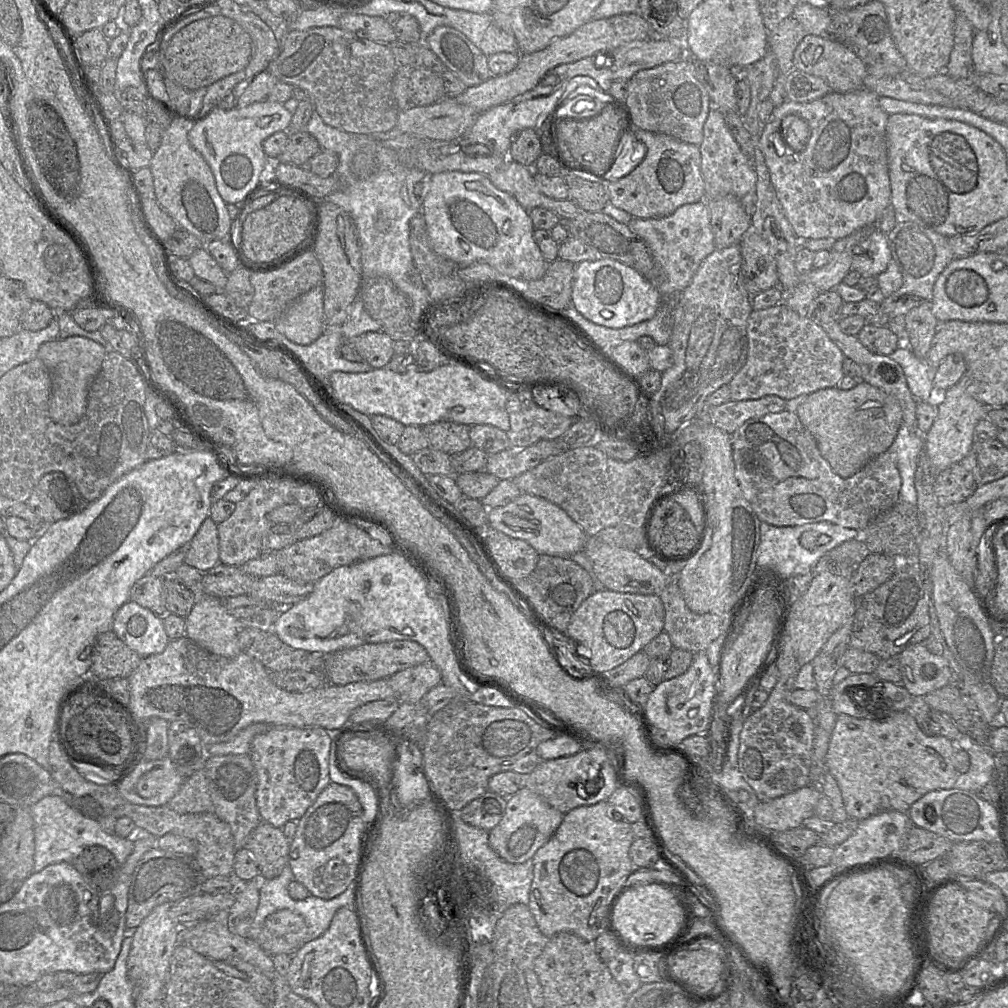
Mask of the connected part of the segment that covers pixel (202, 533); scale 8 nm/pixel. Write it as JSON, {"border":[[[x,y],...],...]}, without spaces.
{"border":[[[207,517],[189,543],[184,563],[206,572],[219,561],[219,539],[217,524]]]}

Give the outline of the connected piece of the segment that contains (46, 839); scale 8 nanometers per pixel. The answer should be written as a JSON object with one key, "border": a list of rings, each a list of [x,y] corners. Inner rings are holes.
{"border":[[[47,795],[30,807],[34,820],[35,854],[33,872],[58,863],[71,863],[73,859],[89,846],[102,846],[109,850],[122,865],[133,850],[133,841],[121,838],[103,829],[97,819],[86,817],[72,808],[58,795]]]}

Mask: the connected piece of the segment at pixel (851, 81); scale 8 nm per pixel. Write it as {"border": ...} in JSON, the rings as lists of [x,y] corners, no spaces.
{"border":[[[807,34],[794,51],[793,67],[795,70],[820,77],[832,92],[846,93],[863,88],[868,75],[862,60],[847,45],[838,40],[828,40]]]}

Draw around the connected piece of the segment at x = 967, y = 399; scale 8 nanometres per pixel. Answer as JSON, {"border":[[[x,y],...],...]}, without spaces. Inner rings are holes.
{"border":[[[965,374],[954,386],[939,394],[937,417],[924,435],[925,453],[934,474],[940,473],[952,464],[964,461],[975,441],[975,426],[987,417],[988,407],[968,392],[971,383],[971,377]]]}

